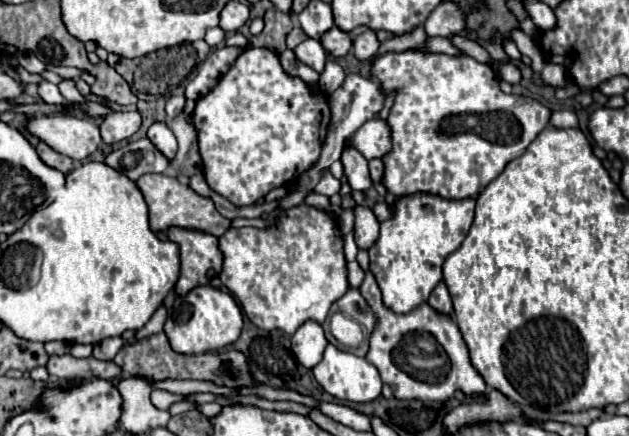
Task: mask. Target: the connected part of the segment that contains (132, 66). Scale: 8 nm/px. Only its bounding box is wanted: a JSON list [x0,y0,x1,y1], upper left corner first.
[107,54,153,100]

